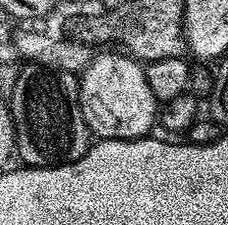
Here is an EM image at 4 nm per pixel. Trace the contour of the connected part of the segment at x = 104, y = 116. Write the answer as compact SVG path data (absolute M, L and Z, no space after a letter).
M104 53L91 58L91 62L80 75L80 104L83 119L89 132L101 139L138 139L145 138L158 121L159 104L147 84L144 67L129 54Z

